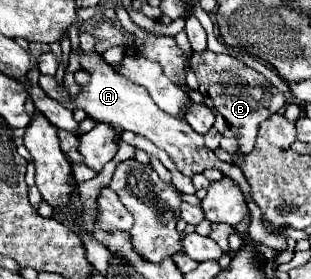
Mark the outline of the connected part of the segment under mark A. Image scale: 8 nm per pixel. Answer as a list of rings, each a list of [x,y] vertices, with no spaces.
[[[79,48],[79,58],[81,58],[81,70],[89,74],[89,84],[81,86],[81,92],[73,98],[69,96],[69,90],[65,88],[63,82],[57,82],[55,78],[51,76],[45,76],[41,74],[39,78],[39,86],[45,90],[45,94],[49,94],[49,98],[55,98],[57,102],[61,102],[65,108],[69,110],[75,110],[75,108],[81,108],[87,112],[89,118],[97,120],[97,122],[109,122],[109,124],[117,124],[121,126],[123,130],[131,130],[147,140],[151,140],[155,146],[159,146],[161,150],[165,150],[169,154],[169,158],[175,162],[177,170],[185,176],[195,176],[195,174],[201,174],[203,170],[207,168],[217,168],[221,170],[224,175],[228,175],[234,180],[240,187],[250,212],[251,223],[249,227],[249,234],[256,242],[263,245],[272,247],[278,251],[285,251],[288,247],[287,241],[274,234],[267,233],[267,230],[262,225],[262,213],[259,207],[253,202],[250,195],[250,186],[240,170],[235,165],[222,162],[205,146],[205,140],[201,134],[197,134],[185,120],[179,120],[179,118],[173,118],[169,114],[165,114],[155,102],[153,98],[149,96],[149,92],[135,84],[135,82],[129,82],[129,78],[117,74],[101,54],[97,52],[83,52]]]

